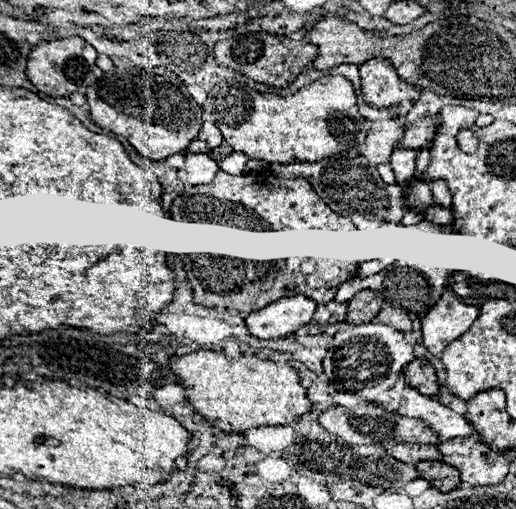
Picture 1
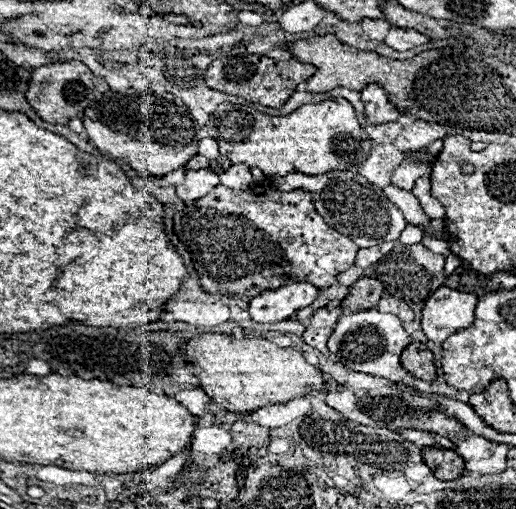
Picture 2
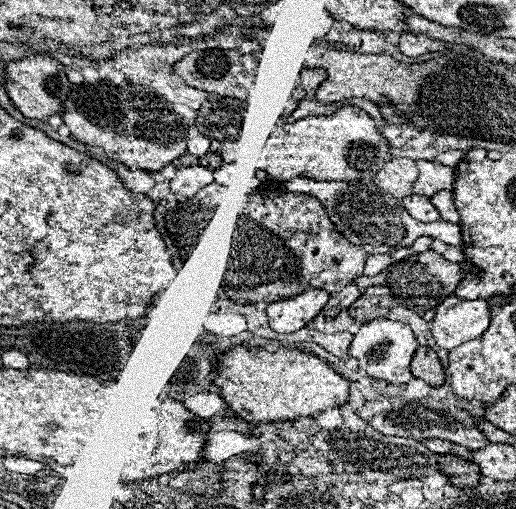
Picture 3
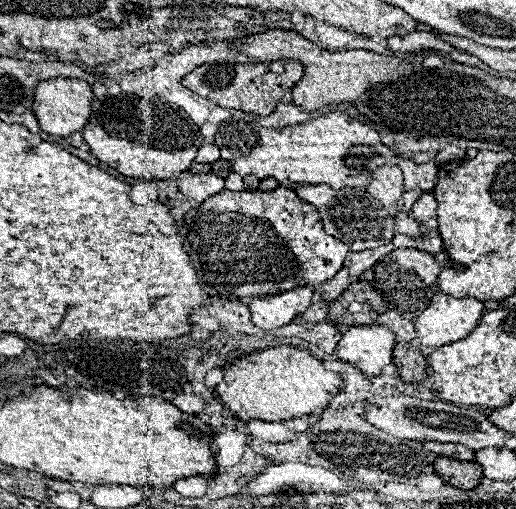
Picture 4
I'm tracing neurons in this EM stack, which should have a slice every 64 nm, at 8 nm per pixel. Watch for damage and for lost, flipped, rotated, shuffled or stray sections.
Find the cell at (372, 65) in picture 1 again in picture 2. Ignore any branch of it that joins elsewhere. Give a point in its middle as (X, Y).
(378, 110)

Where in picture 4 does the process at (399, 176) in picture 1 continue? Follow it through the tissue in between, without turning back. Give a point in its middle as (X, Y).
(333, 151)

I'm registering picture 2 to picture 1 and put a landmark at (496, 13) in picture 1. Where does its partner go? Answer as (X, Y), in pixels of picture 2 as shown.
(494, 41)

